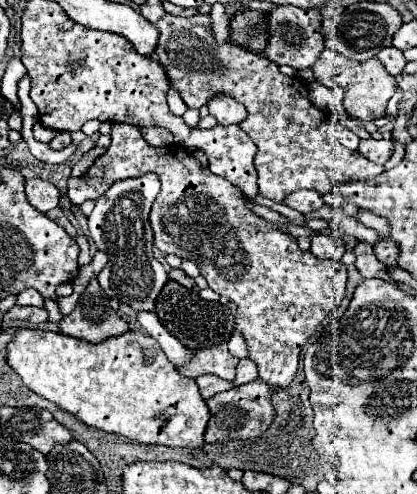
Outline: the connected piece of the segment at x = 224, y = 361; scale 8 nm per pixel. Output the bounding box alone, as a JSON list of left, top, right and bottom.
[179,344,239,380]

